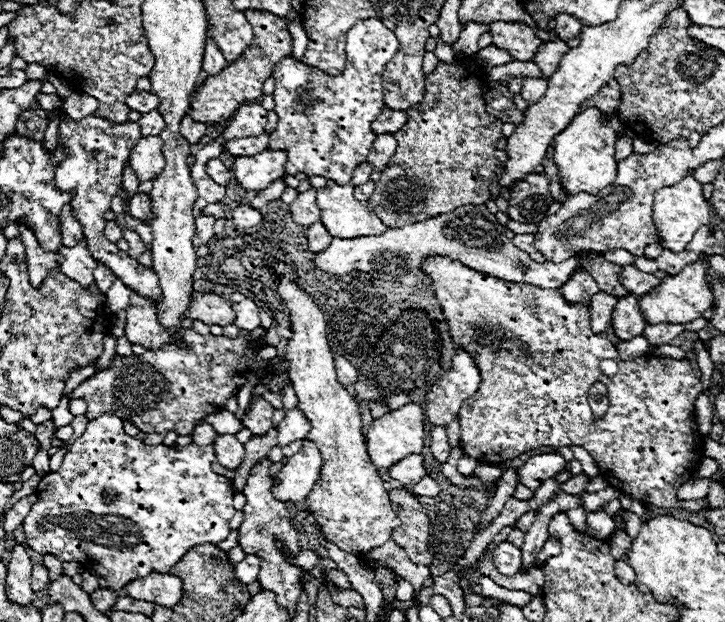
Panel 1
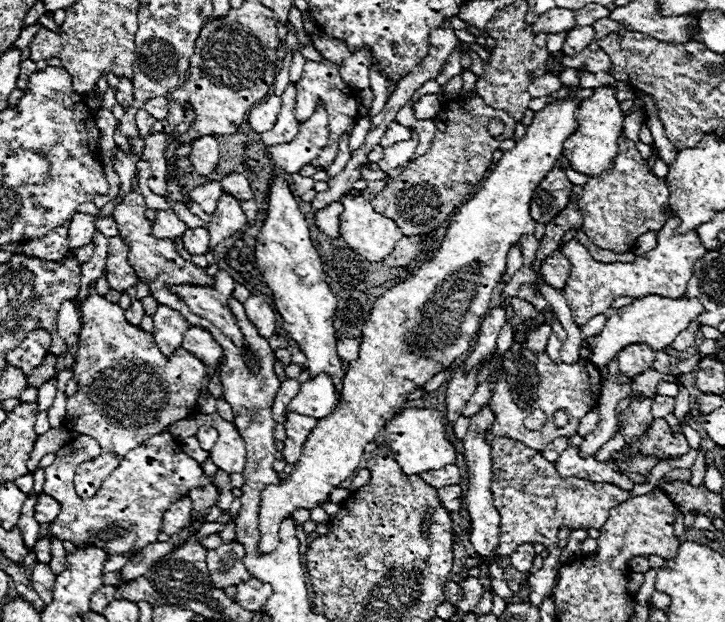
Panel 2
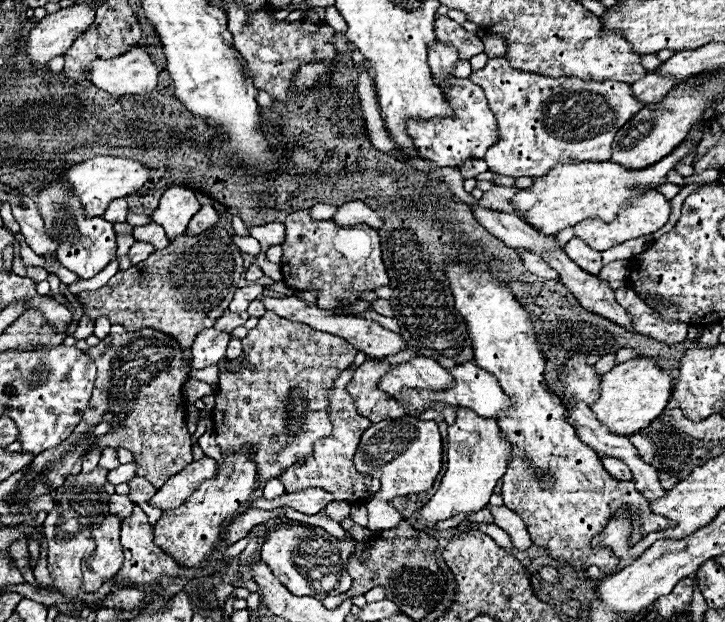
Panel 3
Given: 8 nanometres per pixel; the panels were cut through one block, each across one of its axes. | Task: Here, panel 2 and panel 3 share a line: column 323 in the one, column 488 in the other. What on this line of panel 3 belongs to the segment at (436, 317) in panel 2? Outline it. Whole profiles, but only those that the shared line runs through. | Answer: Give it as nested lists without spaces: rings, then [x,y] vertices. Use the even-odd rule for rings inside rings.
[[[460,408],[456,424],[448,428],[448,468],[436,494],[418,510],[416,520],[436,524],[458,514],[476,514],[494,494],[496,482],[504,476],[510,460],[510,442],[504,440],[496,420],[482,418],[468,408]]]

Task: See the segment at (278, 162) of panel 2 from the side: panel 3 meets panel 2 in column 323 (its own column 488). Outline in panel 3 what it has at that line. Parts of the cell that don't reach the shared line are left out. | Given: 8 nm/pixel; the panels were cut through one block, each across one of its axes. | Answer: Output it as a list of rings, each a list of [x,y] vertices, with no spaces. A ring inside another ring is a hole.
[[[450,78],[448,82],[450,84],[444,86],[440,80],[436,80],[436,84],[442,88],[446,100],[454,108],[456,116],[444,118],[444,120],[430,120],[426,124],[418,124],[418,120],[416,120],[416,122],[408,124],[408,132],[414,138],[416,148],[420,150],[420,156],[424,160],[438,162],[438,166],[454,168],[454,166],[464,164],[470,158],[484,158],[486,150],[500,140],[500,134],[498,134],[496,118],[488,108],[482,88],[472,84],[468,78]]]

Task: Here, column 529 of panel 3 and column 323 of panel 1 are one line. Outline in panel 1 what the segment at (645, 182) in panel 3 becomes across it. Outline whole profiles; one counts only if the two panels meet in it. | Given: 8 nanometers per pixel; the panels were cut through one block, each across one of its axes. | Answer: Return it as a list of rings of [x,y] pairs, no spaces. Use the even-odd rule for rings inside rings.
[[[328,180],[324,188],[318,188],[316,204],[322,212],[322,224],[328,228],[332,238],[360,238],[380,236],[388,228],[370,210],[368,202],[354,198],[354,186],[338,186]]]

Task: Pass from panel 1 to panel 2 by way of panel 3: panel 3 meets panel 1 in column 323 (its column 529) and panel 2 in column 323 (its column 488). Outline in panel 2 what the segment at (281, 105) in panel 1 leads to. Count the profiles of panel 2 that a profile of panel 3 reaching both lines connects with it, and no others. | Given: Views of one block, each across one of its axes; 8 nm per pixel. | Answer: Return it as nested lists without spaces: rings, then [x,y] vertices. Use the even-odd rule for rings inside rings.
[[[306,60],[304,62],[304,72],[300,76],[300,80],[296,82],[296,106],[294,106],[294,116],[300,122],[306,122],[312,112],[316,110],[316,106],[322,104],[328,112],[328,128],[330,128],[330,138],[328,138],[328,148],[324,148],[324,152],[318,152],[316,160],[312,160],[312,166],[316,168],[328,168],[334,158],[338,156],[338,144],[344,132],[352,132],[352,128],[356,126],[360,114],[358,114],[358,100],[356,100],[356,92],[340,78],[338,74],[338,66],[330,60],[322,60],[322,62],[314,62],[314,60]]]

